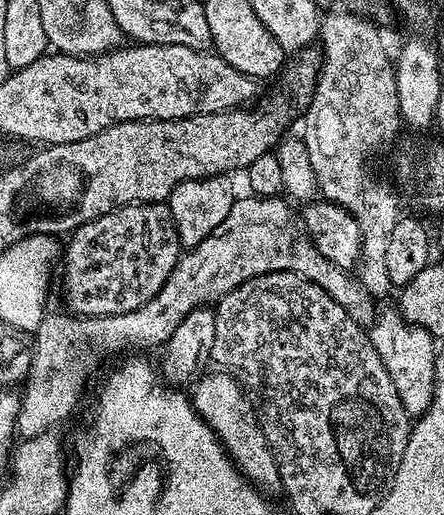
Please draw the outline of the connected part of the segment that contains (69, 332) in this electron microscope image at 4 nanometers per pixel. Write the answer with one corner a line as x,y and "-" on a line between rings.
246,195
234,199
223,224
199,245
182,253
163,288
159,288
147,304
135,308
135,312
102,318
50,313
41,321
35,332
37,339
31,342
29,376
23,383
21,410
17,414
17,433
22,439
50,433
57,428
53,426
59,425
76,408
77,393
84,388
85,377
93,370
93,358
117,354
120,350
149,352
145,350
164,347
188,314
216,303
227,292
252,278
271,272
298,274
303,280
323,288
323,292
352,318
362,317
361,306
370,305
369,295
350,271
339,268
339,264
331,264
331,260
315,248
302,223
293,218
287,200
276,195
265,198

